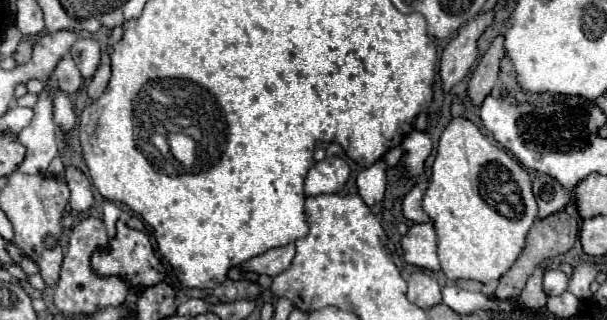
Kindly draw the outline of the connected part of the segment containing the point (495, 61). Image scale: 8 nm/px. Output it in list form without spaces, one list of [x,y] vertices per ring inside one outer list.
[[[503,36],[495,38],[489,46],[489,50],[483,54],[479,60],[477,68],[473,70],[469,84],[467,84],[467,98],[475,104],[481,106],[485,96],[493,90],[499,74],[499,62],[505,58],[505,48],[503,48]]]

